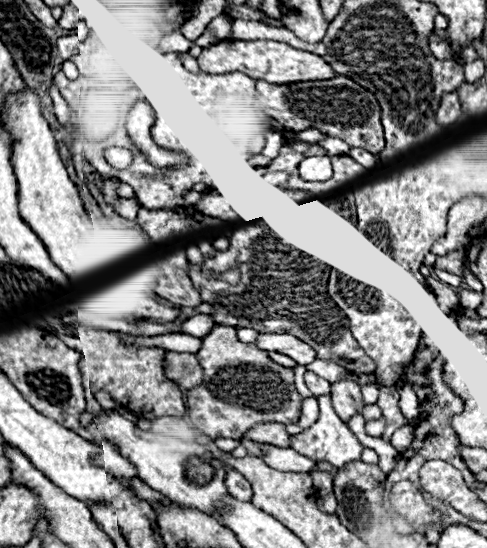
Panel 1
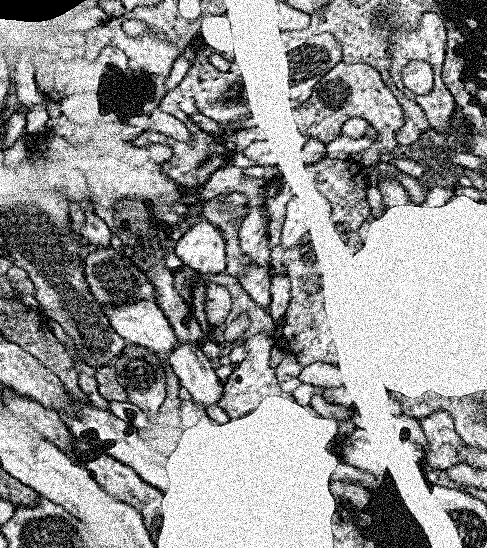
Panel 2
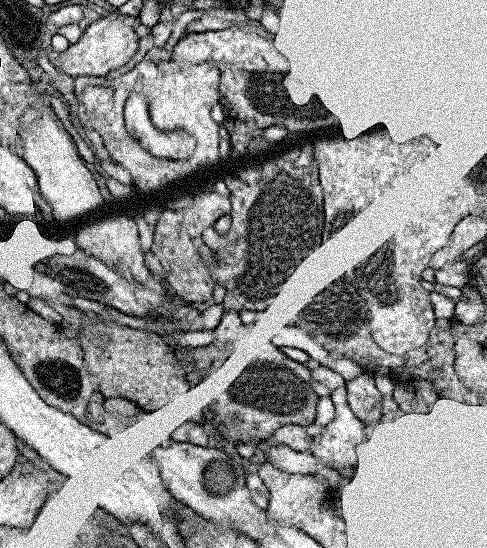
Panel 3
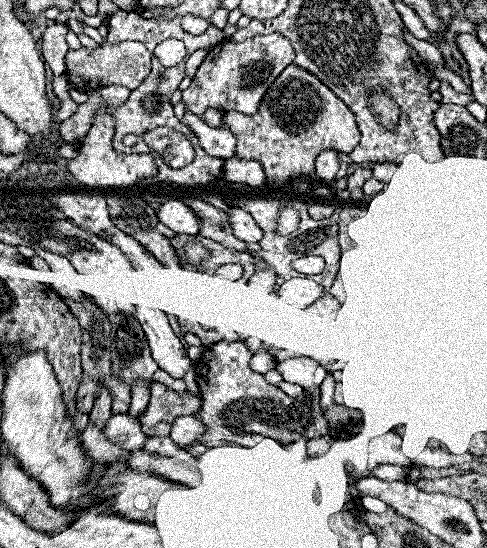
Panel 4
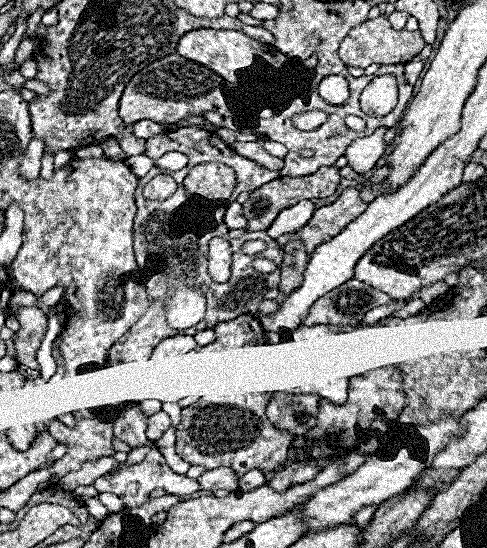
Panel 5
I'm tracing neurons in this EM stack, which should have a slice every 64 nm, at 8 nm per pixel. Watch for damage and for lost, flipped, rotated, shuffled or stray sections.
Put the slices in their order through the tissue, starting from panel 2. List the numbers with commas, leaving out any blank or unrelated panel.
2, 4, 5, 1, 3

